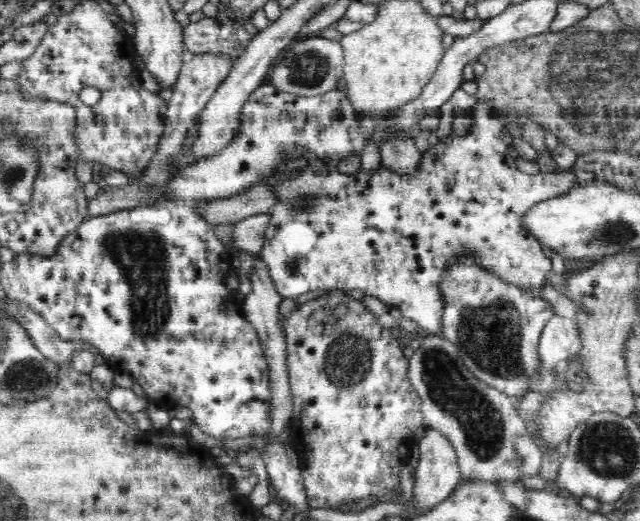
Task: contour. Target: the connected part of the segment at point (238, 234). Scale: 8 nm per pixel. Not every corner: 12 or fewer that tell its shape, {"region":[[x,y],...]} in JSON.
{"region":[[259,213],[234,223],[233,254],[263,250],[270,215]]}

